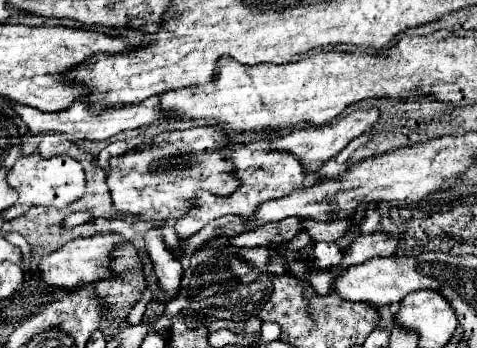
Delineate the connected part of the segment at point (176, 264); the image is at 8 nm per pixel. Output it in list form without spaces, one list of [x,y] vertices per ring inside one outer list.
[[[152,227],[146,233],[146,249],[148,255],[152,259],[154,271],[158,275],[158,283],[160,287],[170,295],[170,297],[178,297],[180,291],[180,281],[182,281],[182,265],[178,259],[172,257],[172,251],[166,249],[162,237],[160,237],[160,227]]]

